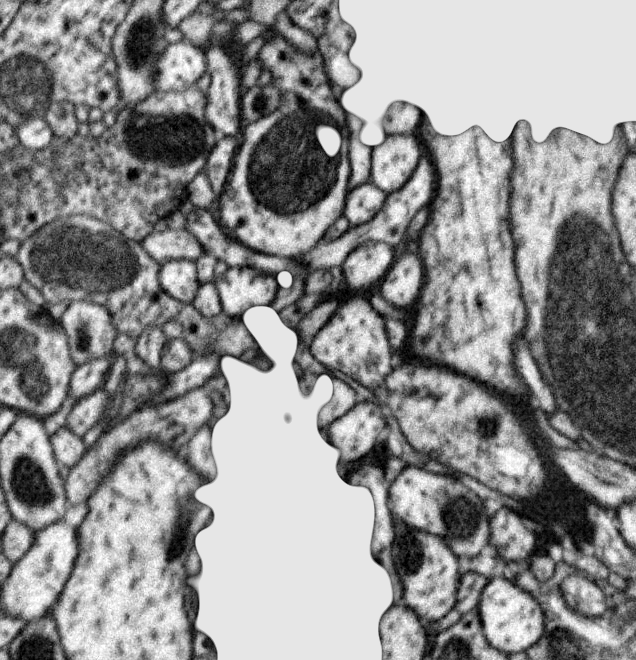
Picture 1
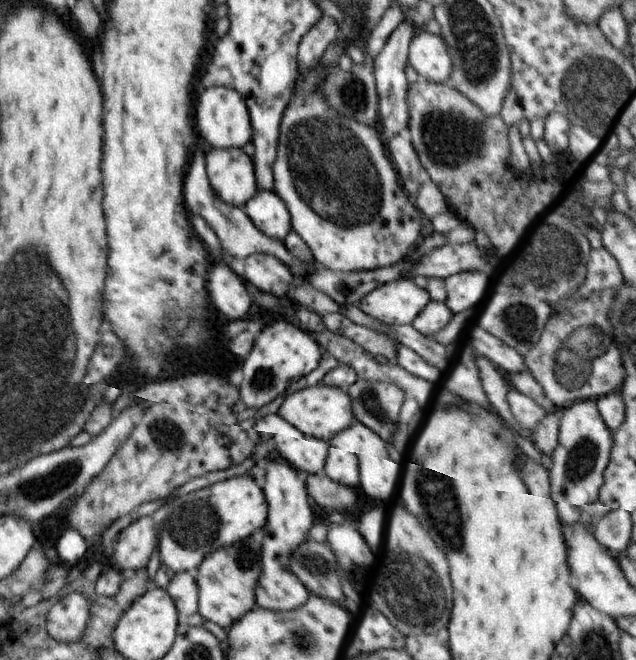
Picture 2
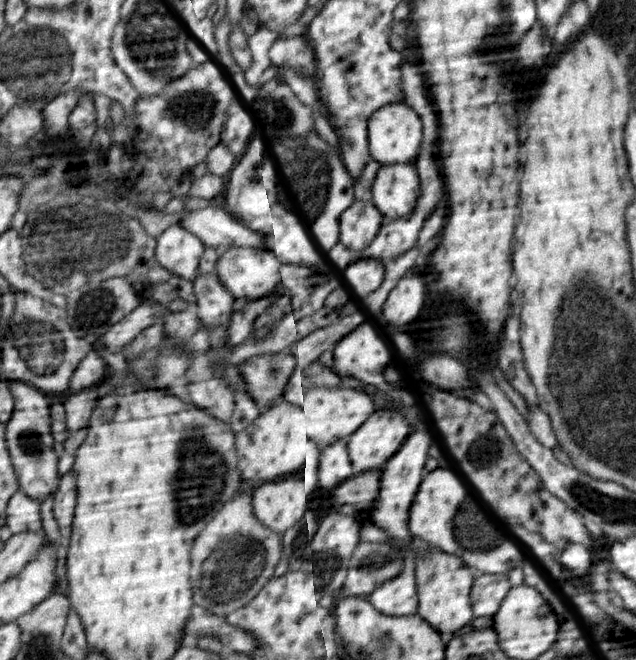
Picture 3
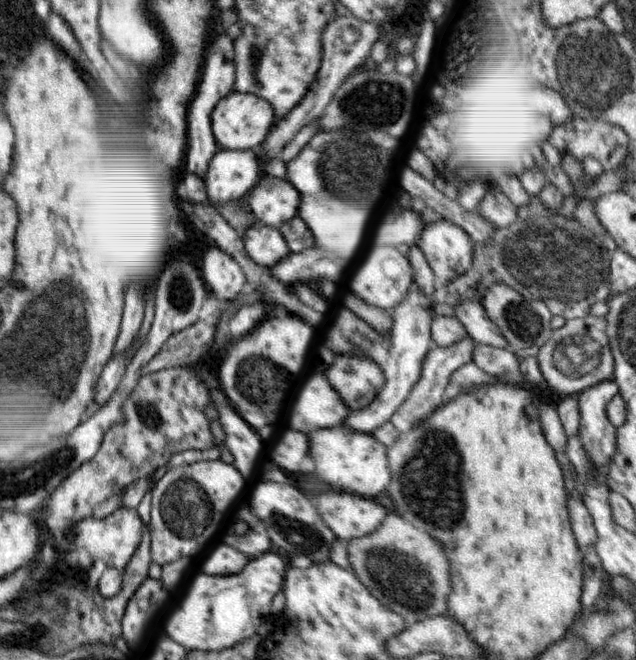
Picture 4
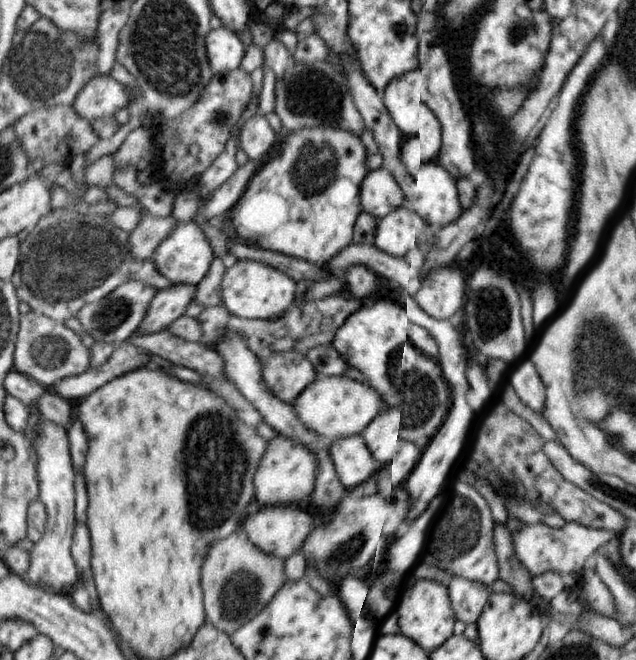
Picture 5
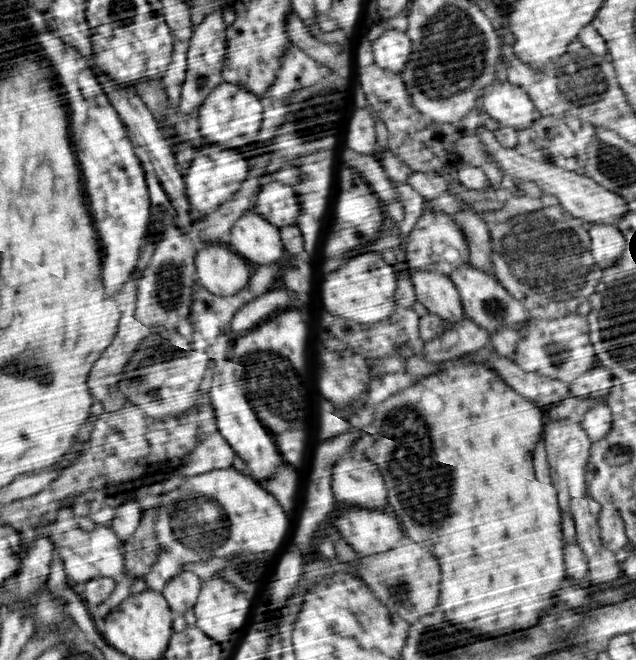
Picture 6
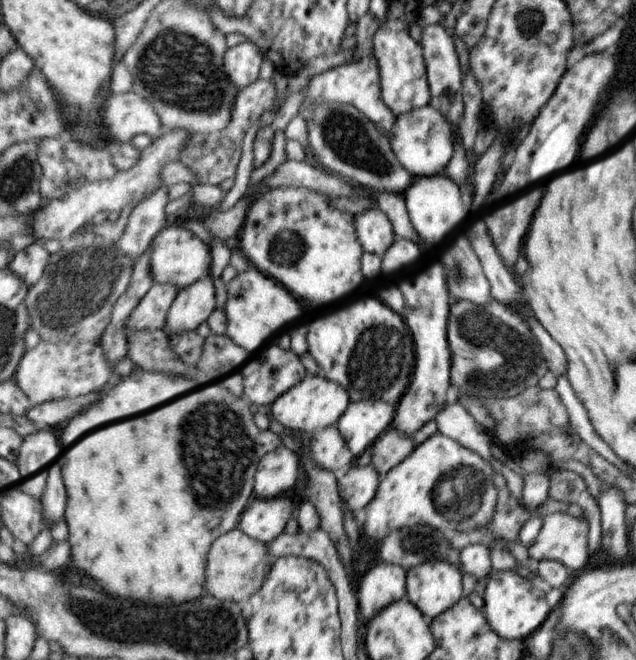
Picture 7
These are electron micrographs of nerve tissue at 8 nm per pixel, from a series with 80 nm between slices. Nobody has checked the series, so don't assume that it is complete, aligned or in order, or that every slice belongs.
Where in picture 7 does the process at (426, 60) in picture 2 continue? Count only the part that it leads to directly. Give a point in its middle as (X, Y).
(242, 64)

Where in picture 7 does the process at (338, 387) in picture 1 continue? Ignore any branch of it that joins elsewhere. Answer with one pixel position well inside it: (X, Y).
(314, 404)

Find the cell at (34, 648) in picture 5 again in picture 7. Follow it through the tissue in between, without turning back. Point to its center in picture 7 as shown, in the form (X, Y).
(20, 634)

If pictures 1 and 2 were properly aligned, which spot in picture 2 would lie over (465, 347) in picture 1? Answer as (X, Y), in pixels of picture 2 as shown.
(169, 356)

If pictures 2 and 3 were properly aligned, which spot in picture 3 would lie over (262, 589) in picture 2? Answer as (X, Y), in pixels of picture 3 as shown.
(410, 594)

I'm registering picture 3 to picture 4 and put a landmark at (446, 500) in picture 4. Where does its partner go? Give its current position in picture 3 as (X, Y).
(192, 487)

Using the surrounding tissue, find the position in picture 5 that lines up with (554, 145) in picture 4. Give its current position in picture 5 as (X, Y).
(75, 141)

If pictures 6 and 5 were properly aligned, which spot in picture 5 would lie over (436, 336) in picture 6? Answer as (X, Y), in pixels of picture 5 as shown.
(181, 334)

